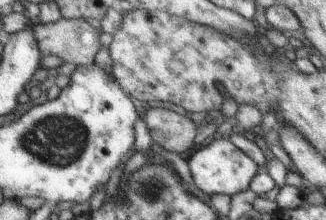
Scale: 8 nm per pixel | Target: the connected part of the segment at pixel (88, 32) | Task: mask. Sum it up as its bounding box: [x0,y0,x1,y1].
[31,18,102,66]

